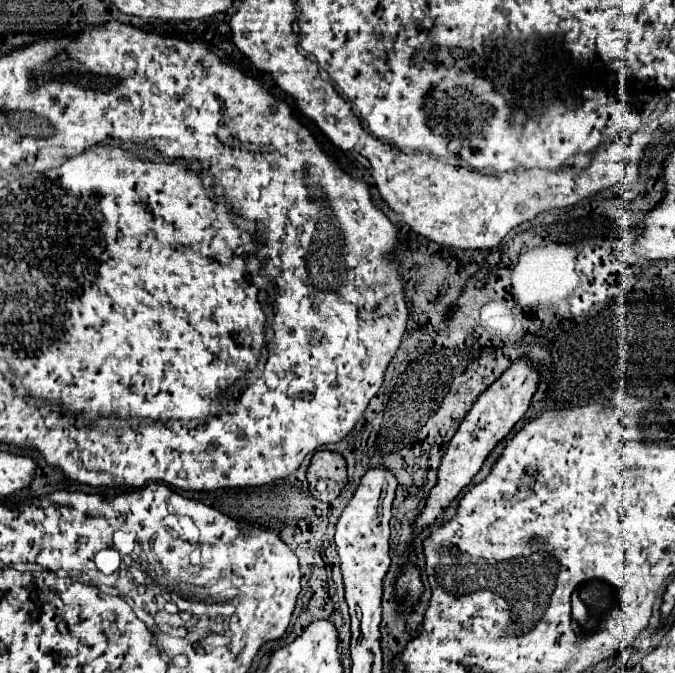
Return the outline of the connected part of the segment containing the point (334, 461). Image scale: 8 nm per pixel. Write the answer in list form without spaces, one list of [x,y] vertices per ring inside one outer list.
[[[329,450],[315,452],[307,472],[307,480],[309,480],[309,490],[317,500],[333,502],[347,484],[345,458]]]

